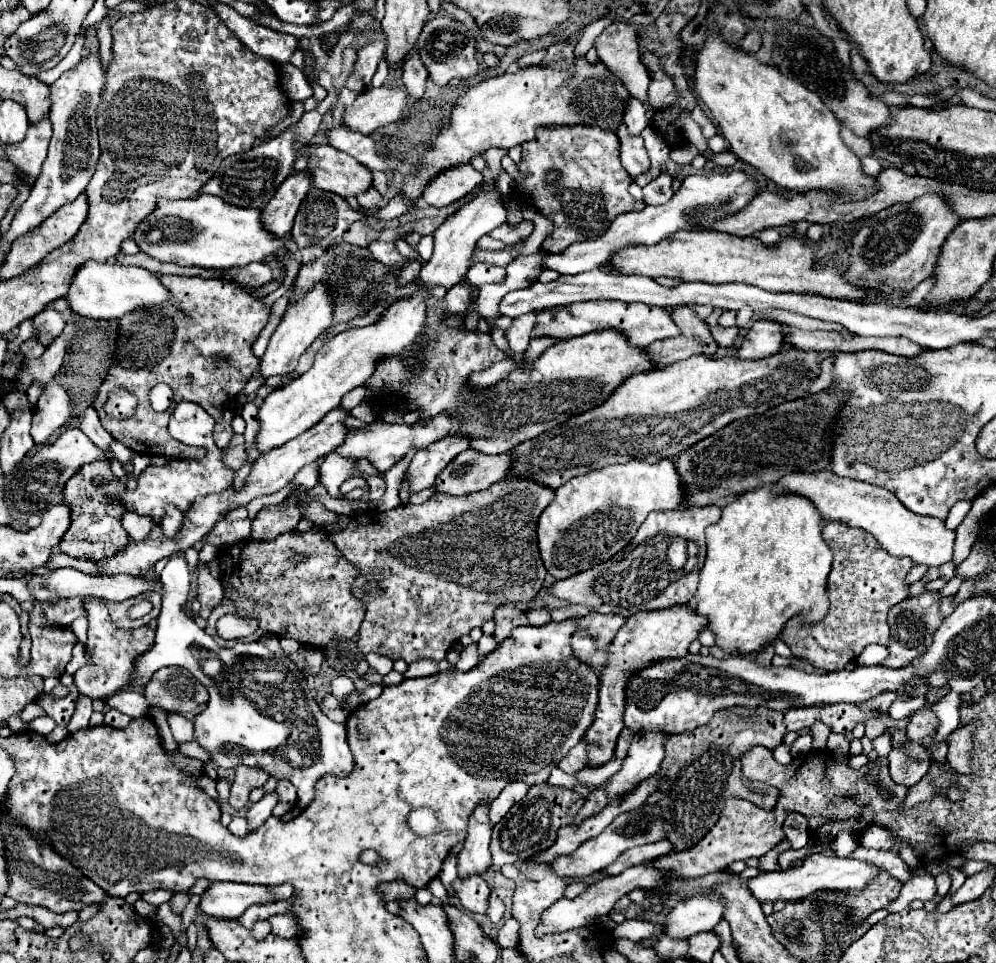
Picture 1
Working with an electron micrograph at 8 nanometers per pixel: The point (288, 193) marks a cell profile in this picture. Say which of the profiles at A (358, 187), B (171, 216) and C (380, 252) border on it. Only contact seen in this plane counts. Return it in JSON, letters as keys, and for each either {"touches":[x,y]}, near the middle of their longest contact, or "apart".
{"A":{"touches":[311,176]},"B":{"touches":[267,226]},"C":"apart"}

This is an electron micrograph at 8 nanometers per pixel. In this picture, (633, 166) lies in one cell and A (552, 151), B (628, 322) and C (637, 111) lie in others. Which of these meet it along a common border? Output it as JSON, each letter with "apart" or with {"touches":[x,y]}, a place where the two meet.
{"A":{"touches":[620,158]},"B":"apart","C":{"touches":[628,131]}}

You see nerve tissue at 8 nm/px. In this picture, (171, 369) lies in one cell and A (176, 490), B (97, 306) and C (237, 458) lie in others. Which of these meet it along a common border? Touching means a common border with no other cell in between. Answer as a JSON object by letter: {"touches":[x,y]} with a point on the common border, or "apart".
{"A":{"touches":[195,460]},"B":{"touches":[154,307]},"C":{"touches":[229,441]}}

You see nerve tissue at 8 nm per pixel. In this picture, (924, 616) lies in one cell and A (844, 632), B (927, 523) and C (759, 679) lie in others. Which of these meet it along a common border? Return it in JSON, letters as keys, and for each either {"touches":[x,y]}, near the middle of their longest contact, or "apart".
{"A":{"touches":[888,619]},"B":"apart","C":{"touches":[899,667]}}

